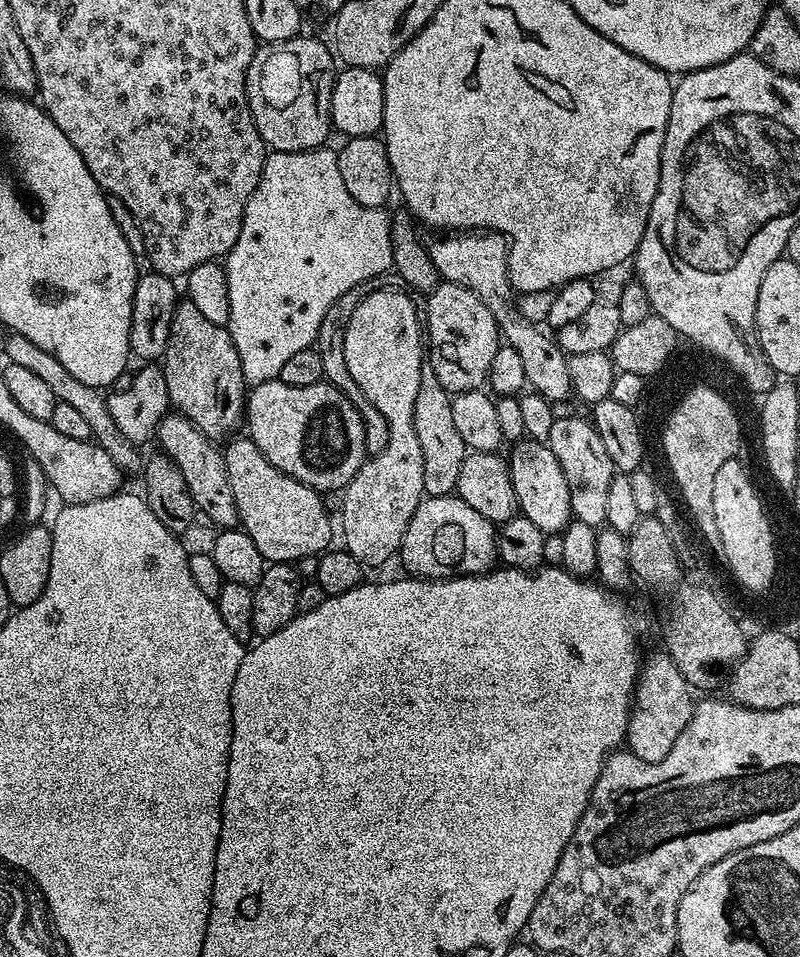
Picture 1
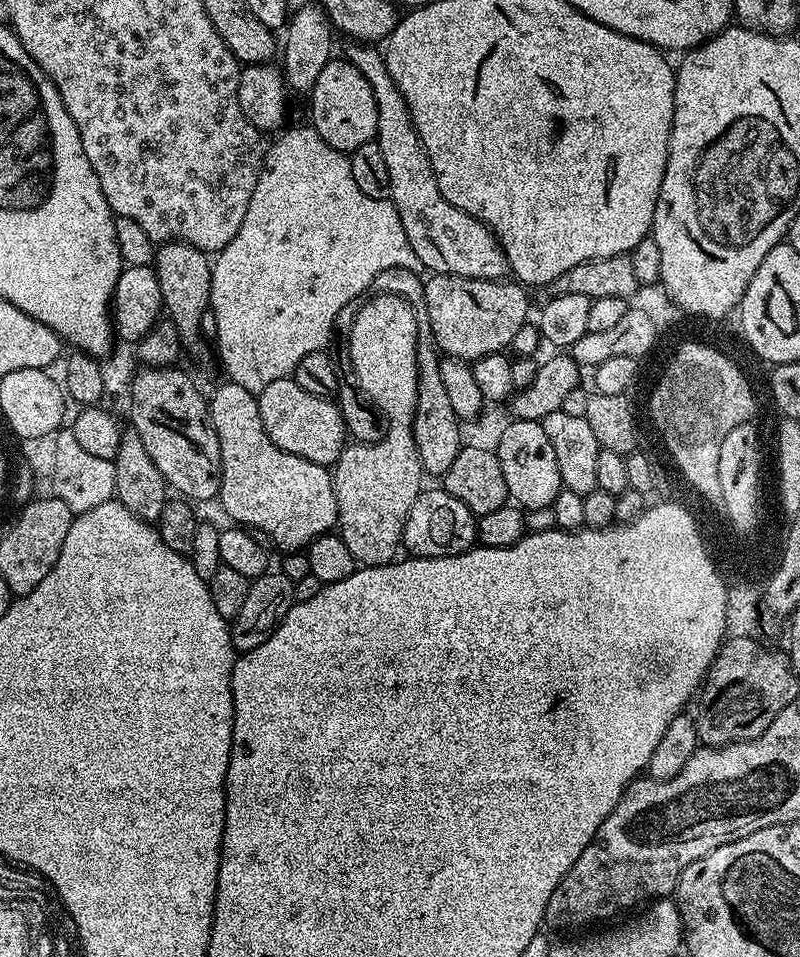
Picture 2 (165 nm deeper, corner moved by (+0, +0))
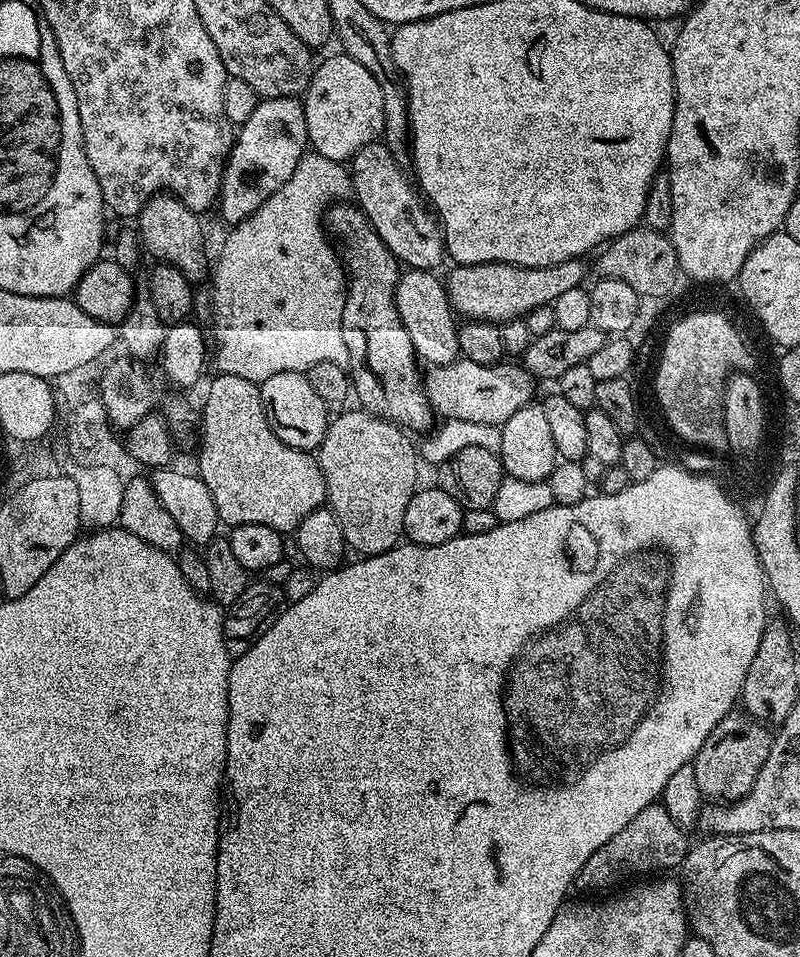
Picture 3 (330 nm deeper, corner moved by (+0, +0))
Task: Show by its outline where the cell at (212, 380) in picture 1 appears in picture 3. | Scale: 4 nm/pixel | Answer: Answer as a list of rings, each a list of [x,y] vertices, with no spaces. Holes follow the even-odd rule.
[[[174,195],[151,196],[146,206],[142,206],[138,217],[138,235],[143,251],[147,255],[149,252],[153,261],[174,266],[187,280],[198,281],[199,276],[210,268],[210,256],[208,260],[208,252],[204,249],[204,228],[200,220],[198,213],[190,210],[190,206]]]

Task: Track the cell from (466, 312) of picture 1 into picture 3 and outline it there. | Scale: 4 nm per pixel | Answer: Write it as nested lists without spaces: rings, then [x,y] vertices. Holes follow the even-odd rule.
[[[583,259],[558,262],[554,266],[545,268],[523,268],[513,264],[462,264],[453,267],[452,273],[446,276],[448,301],[452,303],[452,310],[457,317],[468,322],[483,322],[485,324],[505,325],[509,320],[519,320],[533,312],[536,308],[551,305],[566,290],[574,290],[581,287],[584,281]]]

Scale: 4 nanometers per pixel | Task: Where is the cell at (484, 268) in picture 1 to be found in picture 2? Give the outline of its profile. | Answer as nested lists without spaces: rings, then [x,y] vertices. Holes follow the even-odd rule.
[[[352,42],[347,45],[346,58],[370,82],[370,90],[374,90],[374,106],[378,106],[378,126],[376,127],[375,144],[382,150],[382,159],[386,162],[386,174],[390,174],[390,199],[398,210],[398,218],[402,218],[402,230],[406,230],[406,238],[410,246],[414,246],[414,254],[418,254],[421,269],[438,276],[461,276],[462,278],[478,278],[479,280],[503,280],[509,271],[508,260],[496,236],[482,221],[450,206],[446,198],[442,198],[442,190],[438,190],[438,182],[434,170],[430,166],[430,158],[418,138],[416,128],[412,124],[412,115],[406,106],[406,98],[398,90],[394,78],[390,78],[390,70],[384,61],[384,53],[379,47]]]

